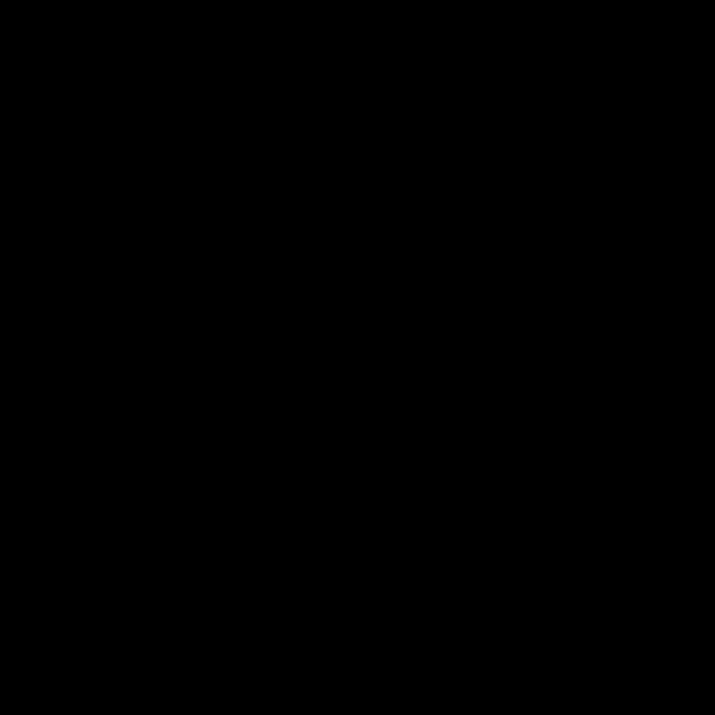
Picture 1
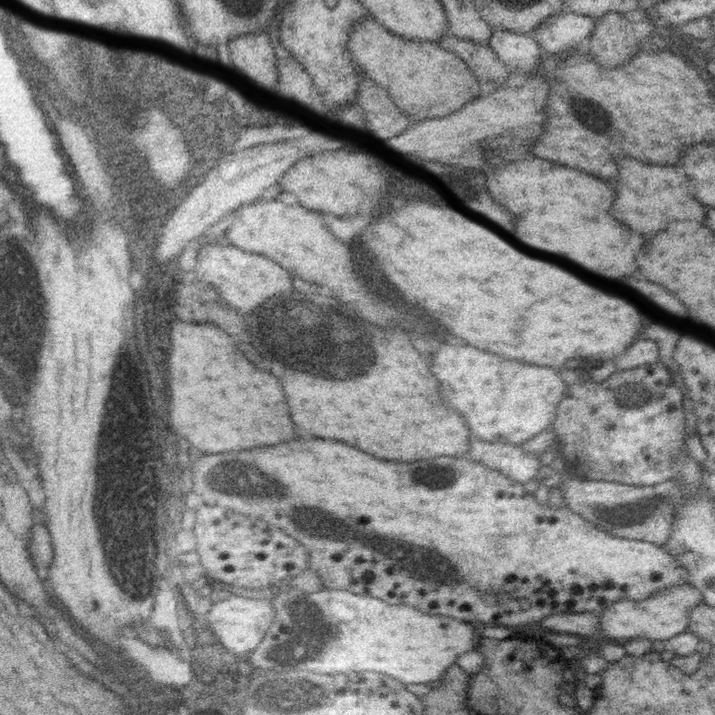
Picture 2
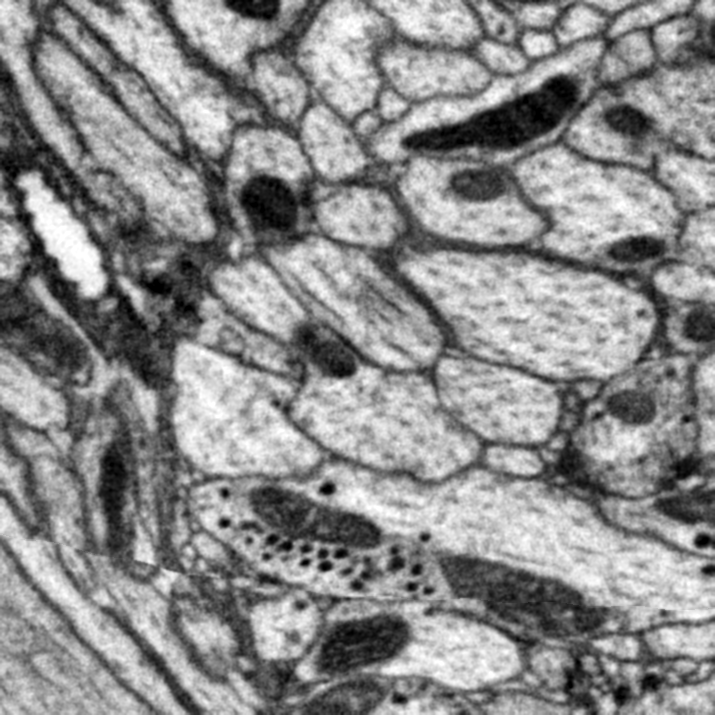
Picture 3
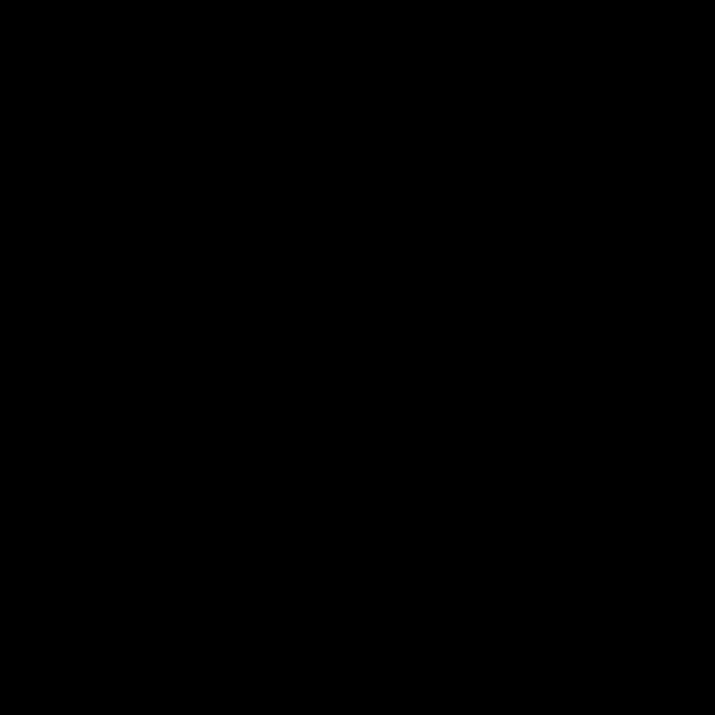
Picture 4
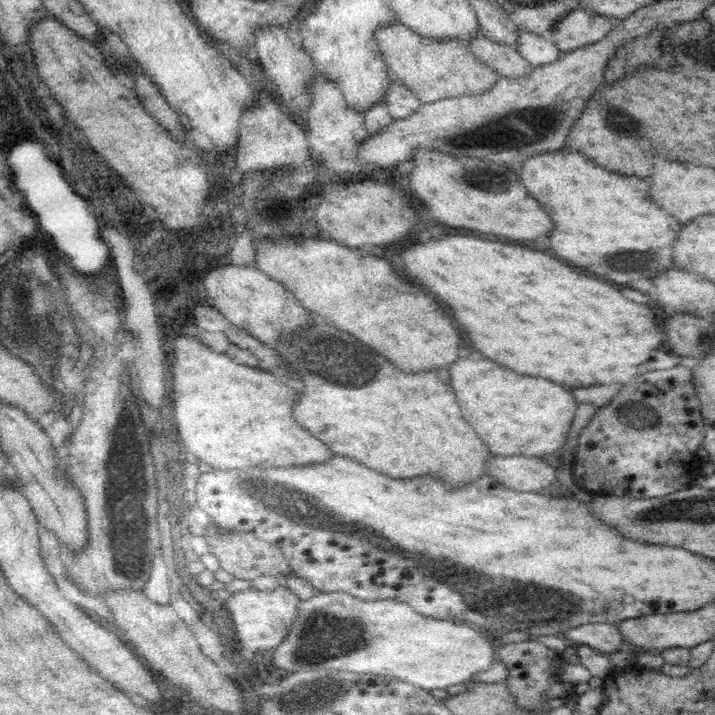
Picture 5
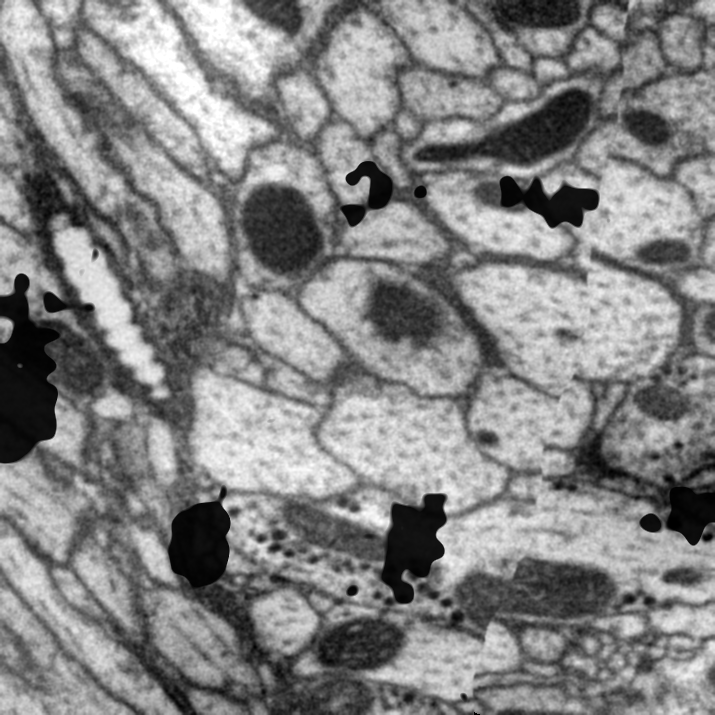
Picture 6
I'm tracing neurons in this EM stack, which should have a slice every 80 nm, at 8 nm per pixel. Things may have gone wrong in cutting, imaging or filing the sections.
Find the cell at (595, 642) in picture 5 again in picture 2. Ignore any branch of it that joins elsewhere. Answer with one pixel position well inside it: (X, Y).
(586, 625)

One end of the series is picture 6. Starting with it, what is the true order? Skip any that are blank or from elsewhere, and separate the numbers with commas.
6, 3, 5, 2

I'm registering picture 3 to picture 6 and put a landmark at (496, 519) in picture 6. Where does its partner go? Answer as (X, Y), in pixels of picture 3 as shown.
(485, 492)

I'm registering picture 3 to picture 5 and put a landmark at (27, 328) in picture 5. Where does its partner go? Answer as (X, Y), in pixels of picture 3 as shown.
(19, 332)

